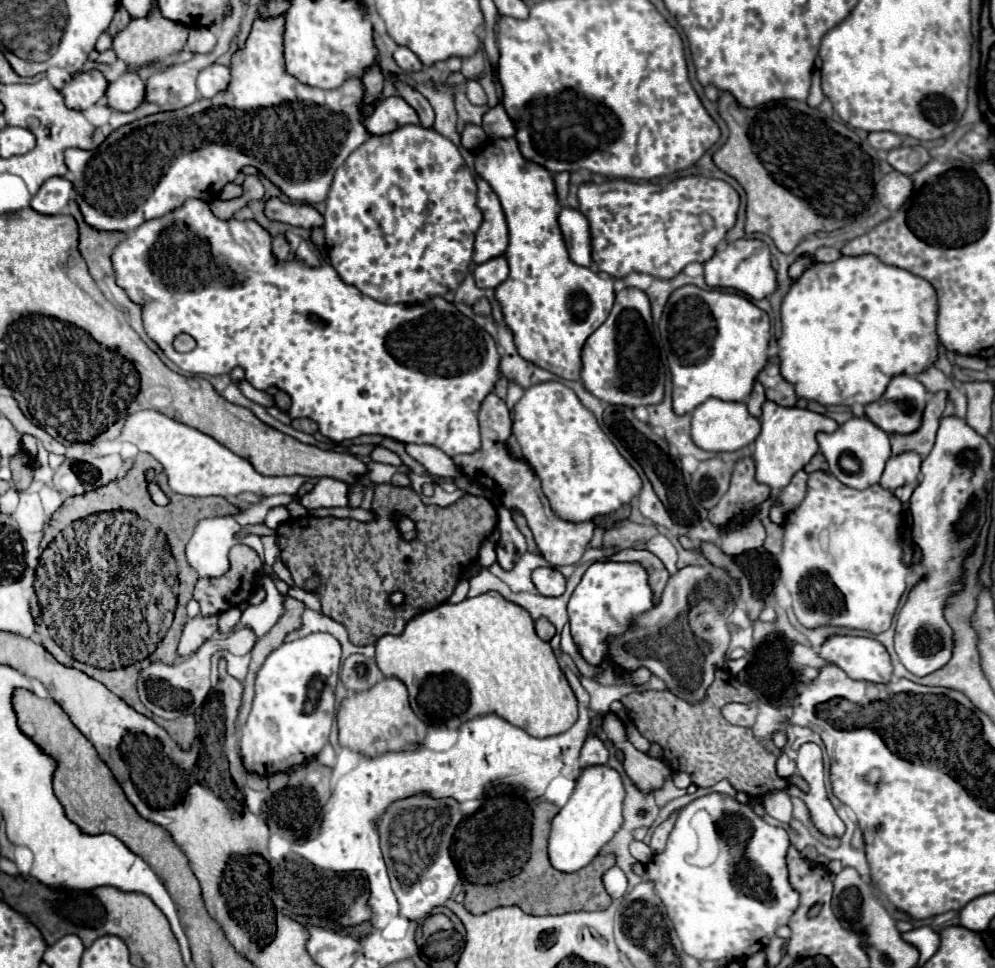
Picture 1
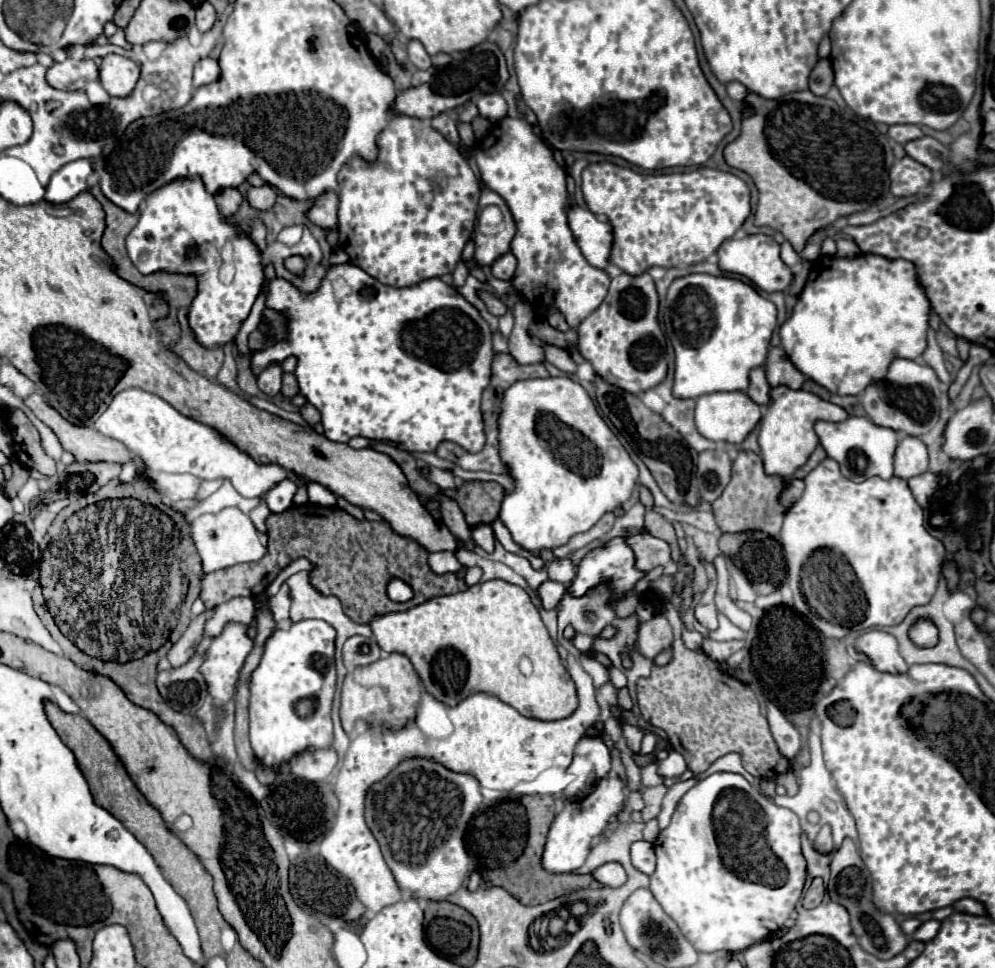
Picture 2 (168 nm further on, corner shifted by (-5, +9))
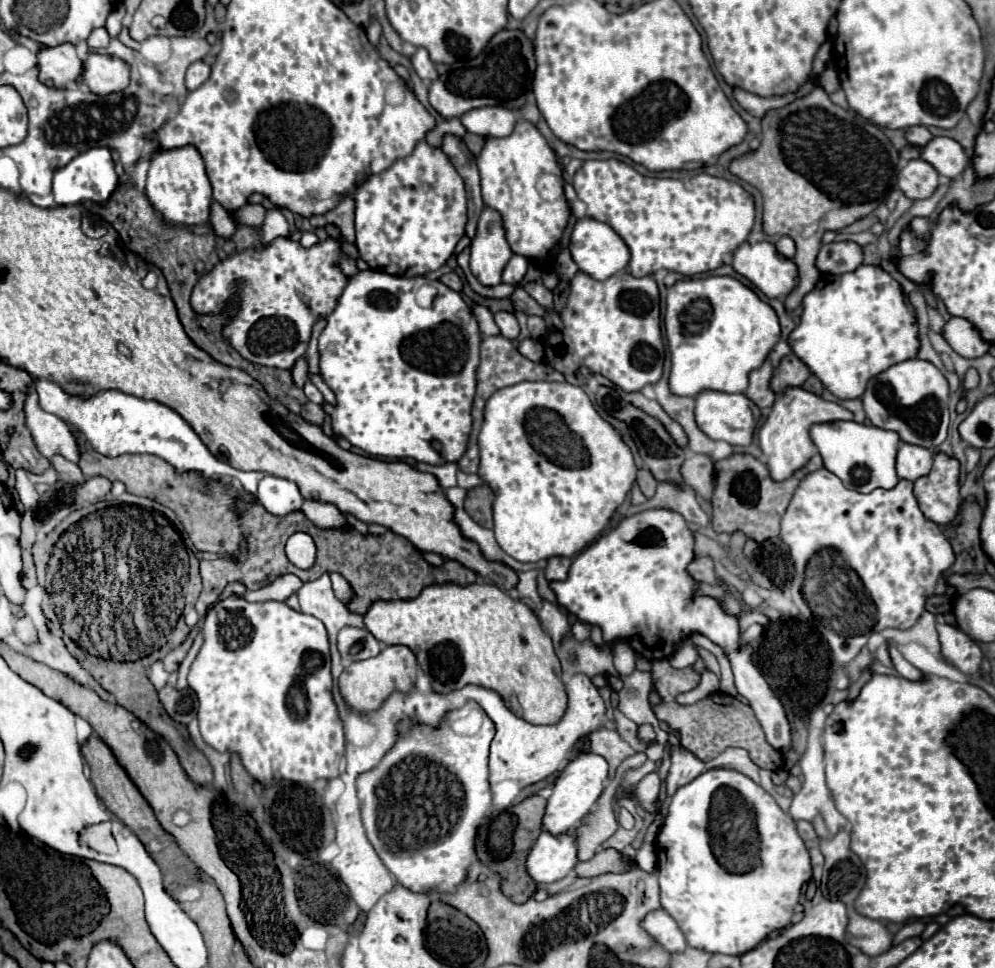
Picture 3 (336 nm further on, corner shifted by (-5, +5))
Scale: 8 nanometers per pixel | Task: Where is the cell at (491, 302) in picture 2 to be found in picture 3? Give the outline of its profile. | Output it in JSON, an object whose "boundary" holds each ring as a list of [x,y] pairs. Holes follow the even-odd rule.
{"boundary":[[[497,311],[495,313],[495,323],[497,327],[501,329],[501,335],[505,339],[517,339],[519,335],[519,325],[517,325],[517,319],[513,317],[513,313],[507,313],[507,311]]]}

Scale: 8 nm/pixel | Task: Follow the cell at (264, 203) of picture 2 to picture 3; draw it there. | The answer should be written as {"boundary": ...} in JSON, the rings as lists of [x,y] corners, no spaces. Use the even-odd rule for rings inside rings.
{"boundary":[[[247,203],[245,207],[237,209],[235,213],[237,213],[235,219],[237,219],[239,223],[249,225],[249,227],[259,227],[259,225],[263,225],[263,221],[265,221],[267,209],[265,209],[263,205],[251,205],[251,203]]]}

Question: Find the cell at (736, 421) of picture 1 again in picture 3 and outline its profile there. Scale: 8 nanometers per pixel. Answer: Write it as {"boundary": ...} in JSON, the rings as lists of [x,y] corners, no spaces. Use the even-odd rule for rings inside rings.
{"boundary":[[[703,391],[697,395],[697,405],[695,405],[695,419],[697,427],[711,439],[715,441],[727,441],[731,445],[749,445],[753,439],[753,431],[759,423],[761,411],[759,407],[747,399],[743,393],[721,393],[721,391]]]}

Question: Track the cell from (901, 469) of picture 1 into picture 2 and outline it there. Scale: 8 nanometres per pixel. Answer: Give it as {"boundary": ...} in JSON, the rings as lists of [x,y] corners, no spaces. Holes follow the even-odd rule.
{"boundary":[[[903,437],[895,449],[895,475],[911,479],[927,471],[927,447],[919,437]]]}

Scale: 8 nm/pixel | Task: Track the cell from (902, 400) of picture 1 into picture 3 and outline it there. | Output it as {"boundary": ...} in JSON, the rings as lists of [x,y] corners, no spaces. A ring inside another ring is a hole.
{"boundary":[[[921,359],[901,361],[891,365],[887,371],[875,375],[865,393],[863,393],[863,409],[867,419],[879,427],[899,433],[905,443],[921,445],[927,449],[935,449],[947,437],[949,411],[947,411],[949,387],[943,373],[933,367],[933,363],[925,363]]]}

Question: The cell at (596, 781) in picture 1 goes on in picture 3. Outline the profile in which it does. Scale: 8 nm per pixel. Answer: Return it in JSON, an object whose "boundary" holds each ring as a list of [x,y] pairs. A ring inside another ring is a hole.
{"boundary":[[[543,831],[527,857],[527,871],[537,883],[553,883],[569,875],[575,869],[577,861],[575,835],[553,835],[549,831]]]}

